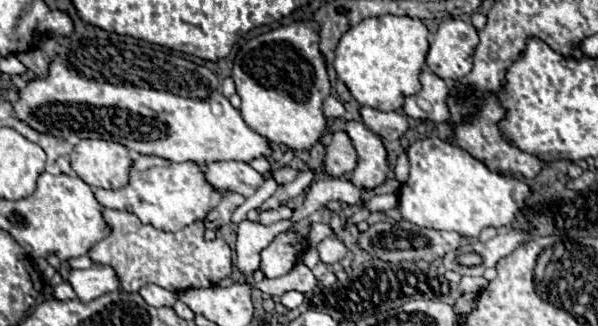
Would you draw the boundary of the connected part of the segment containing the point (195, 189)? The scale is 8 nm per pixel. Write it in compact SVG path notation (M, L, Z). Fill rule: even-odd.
M135 156L129 182L117 190L93 188L95 198L105 208L127 210L139 216L143 224L153 224L163 232L177 232L197 220L205 220L205 216L221 202L221 192L211 186L205 178L205 164L197 162L171 162L159 156Z

